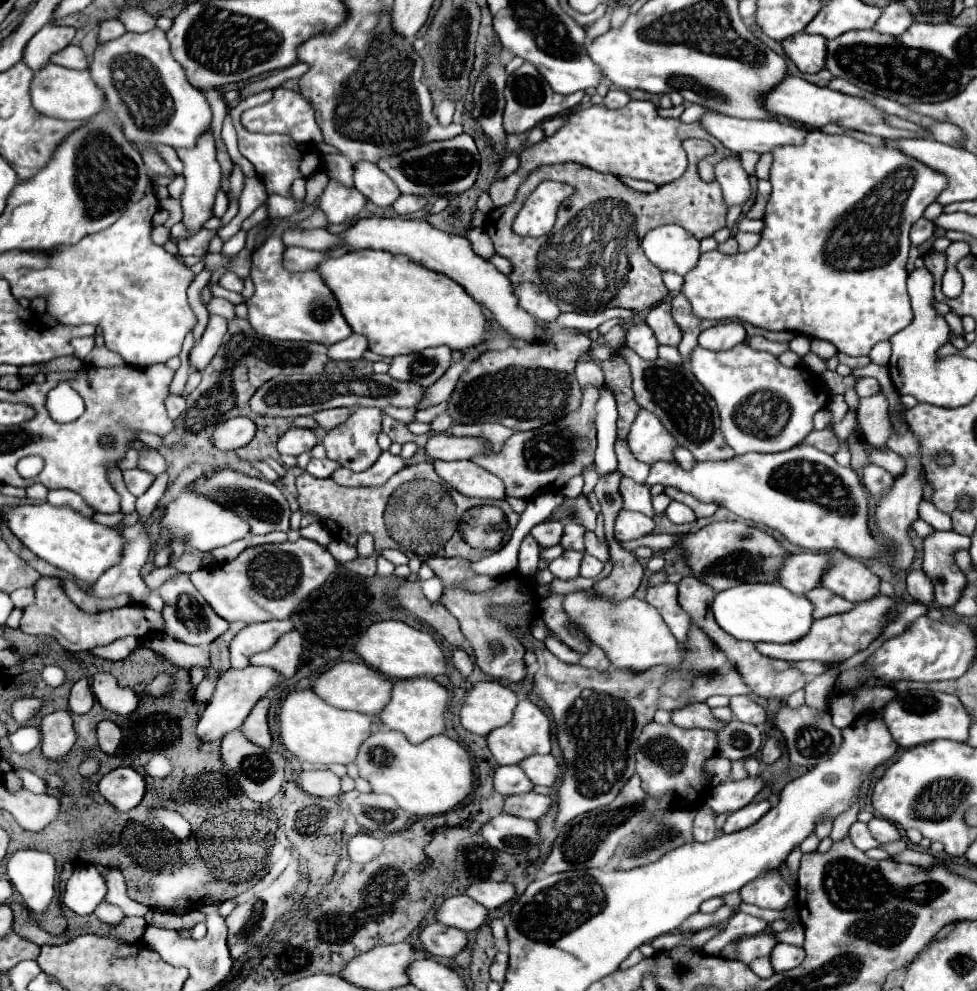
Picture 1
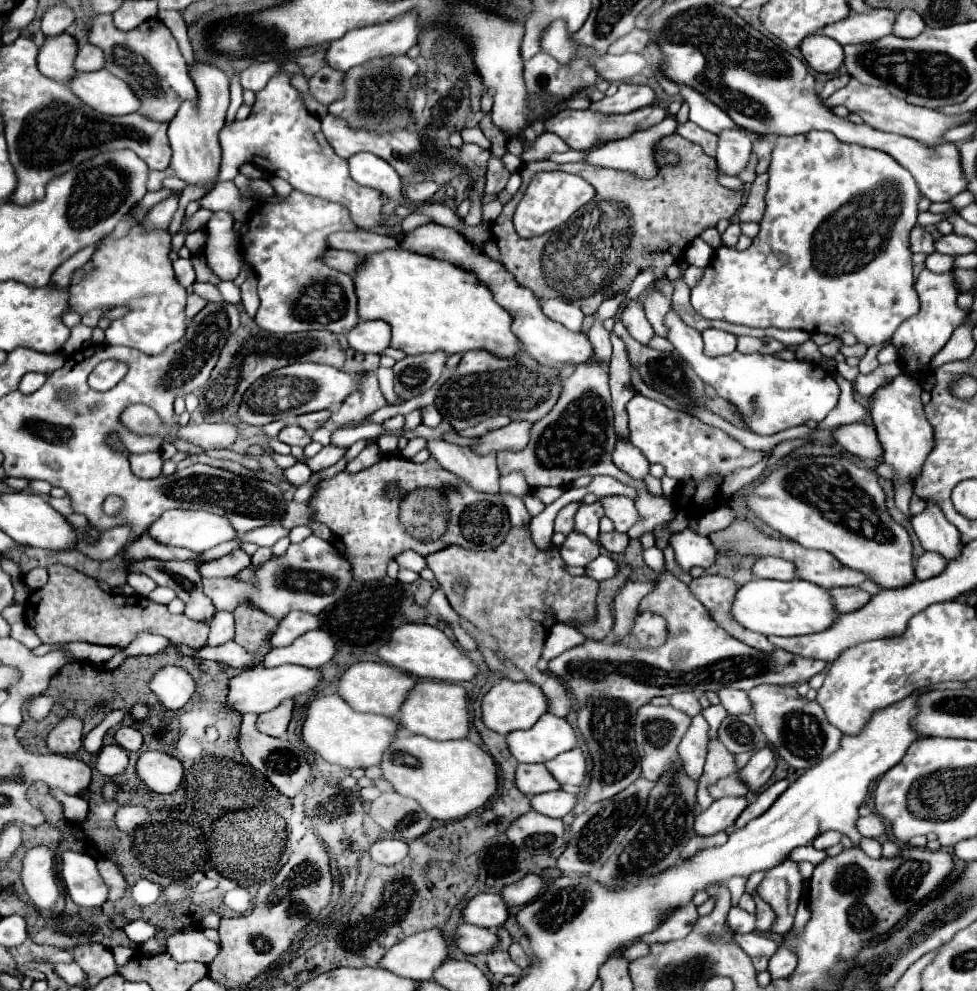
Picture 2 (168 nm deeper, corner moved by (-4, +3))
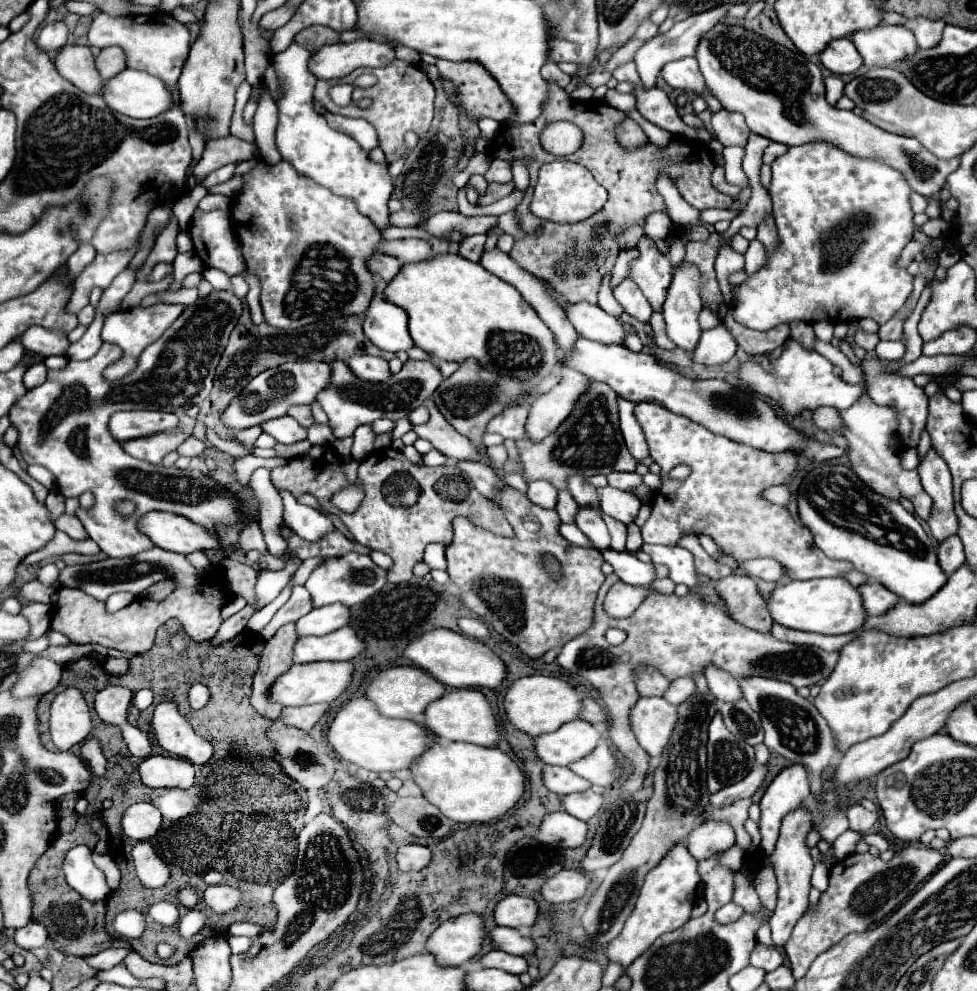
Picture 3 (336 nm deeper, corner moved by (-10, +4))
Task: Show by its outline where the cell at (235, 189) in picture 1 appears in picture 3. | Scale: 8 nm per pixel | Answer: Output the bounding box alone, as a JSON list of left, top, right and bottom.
[188,209,246,275]

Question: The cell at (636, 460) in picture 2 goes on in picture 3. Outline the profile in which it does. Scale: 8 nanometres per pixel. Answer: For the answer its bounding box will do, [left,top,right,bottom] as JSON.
[616,397,648,461]

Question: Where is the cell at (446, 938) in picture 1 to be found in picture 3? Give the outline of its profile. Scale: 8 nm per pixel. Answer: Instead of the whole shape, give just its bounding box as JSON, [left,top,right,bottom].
[490,927,536,955]

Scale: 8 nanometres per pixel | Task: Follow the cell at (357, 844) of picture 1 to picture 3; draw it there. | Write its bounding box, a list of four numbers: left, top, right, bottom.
[396,843,432,871]

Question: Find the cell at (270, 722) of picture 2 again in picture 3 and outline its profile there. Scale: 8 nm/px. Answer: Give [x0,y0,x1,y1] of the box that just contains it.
[282,703,330,731]

